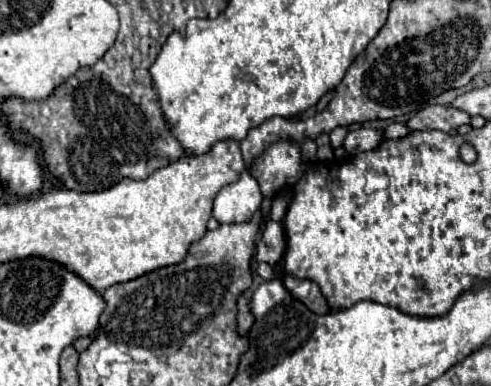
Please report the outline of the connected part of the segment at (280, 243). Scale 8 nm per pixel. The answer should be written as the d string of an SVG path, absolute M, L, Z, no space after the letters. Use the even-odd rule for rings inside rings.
M267 220L261 242L257 244L257 260L275 266L285 254L285 234L279 222Z

